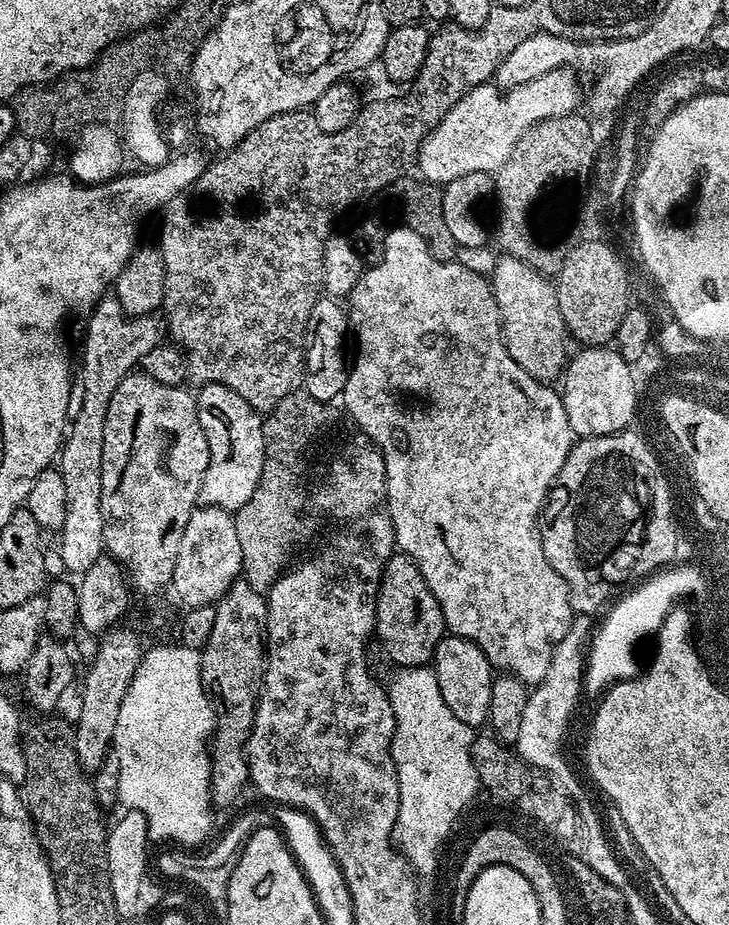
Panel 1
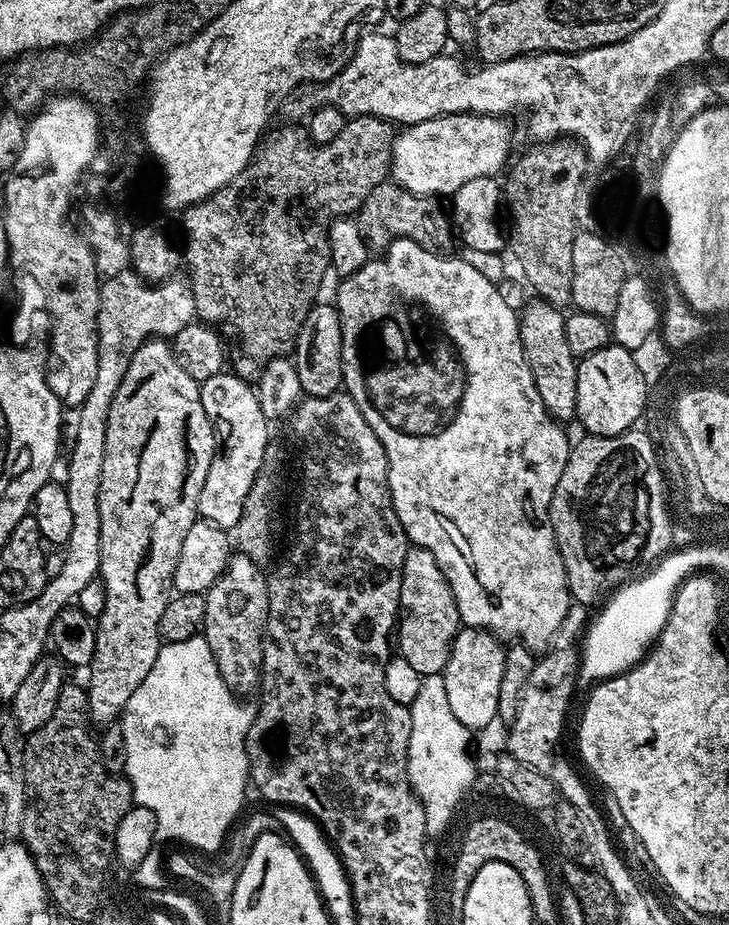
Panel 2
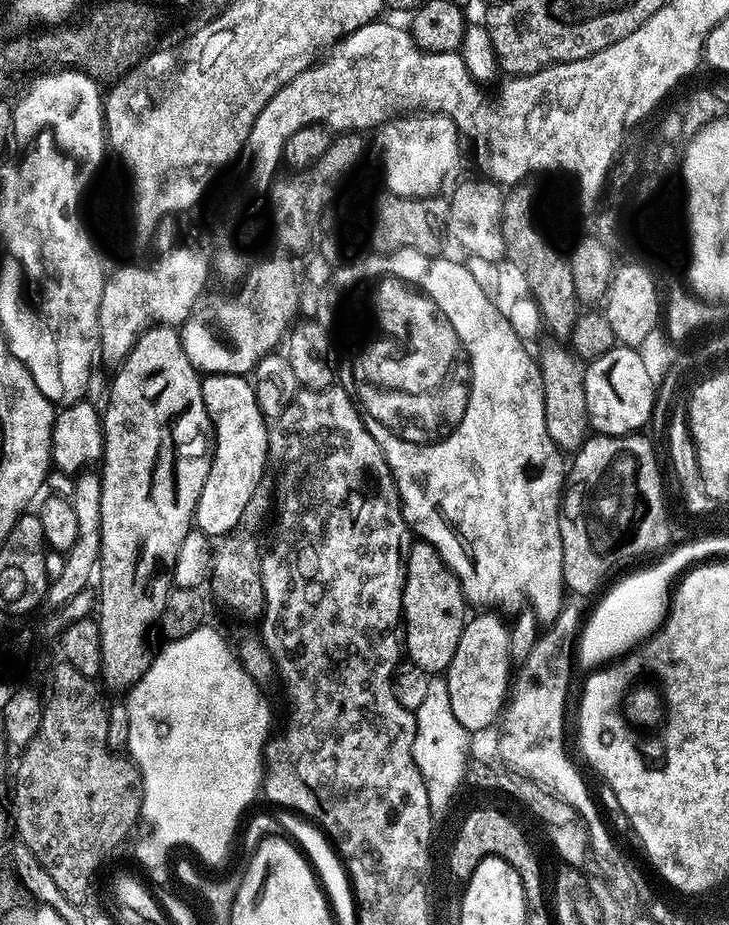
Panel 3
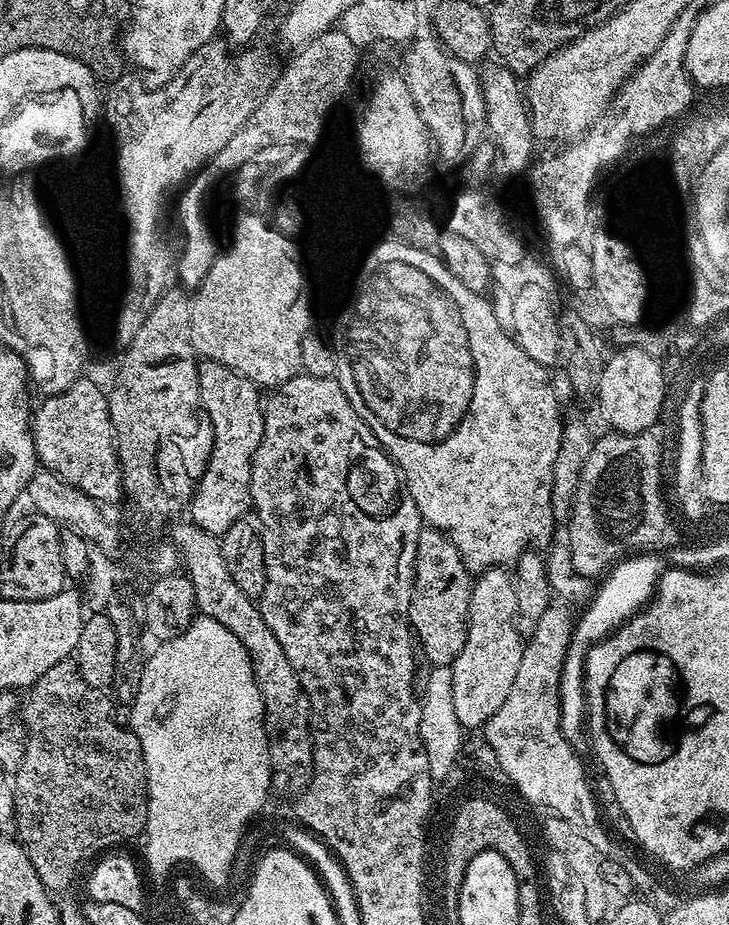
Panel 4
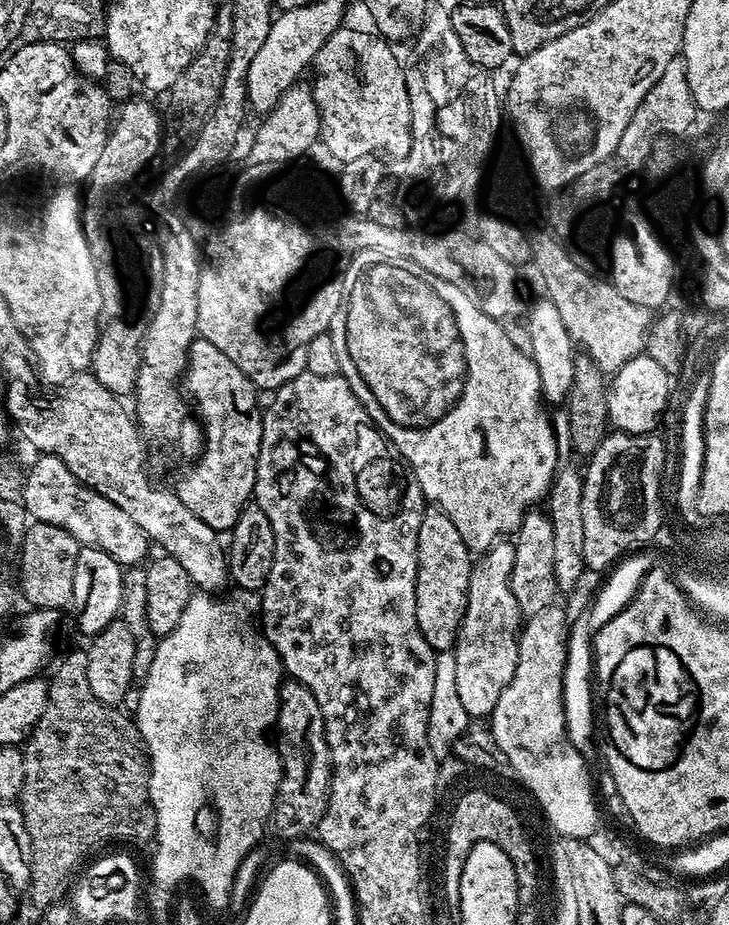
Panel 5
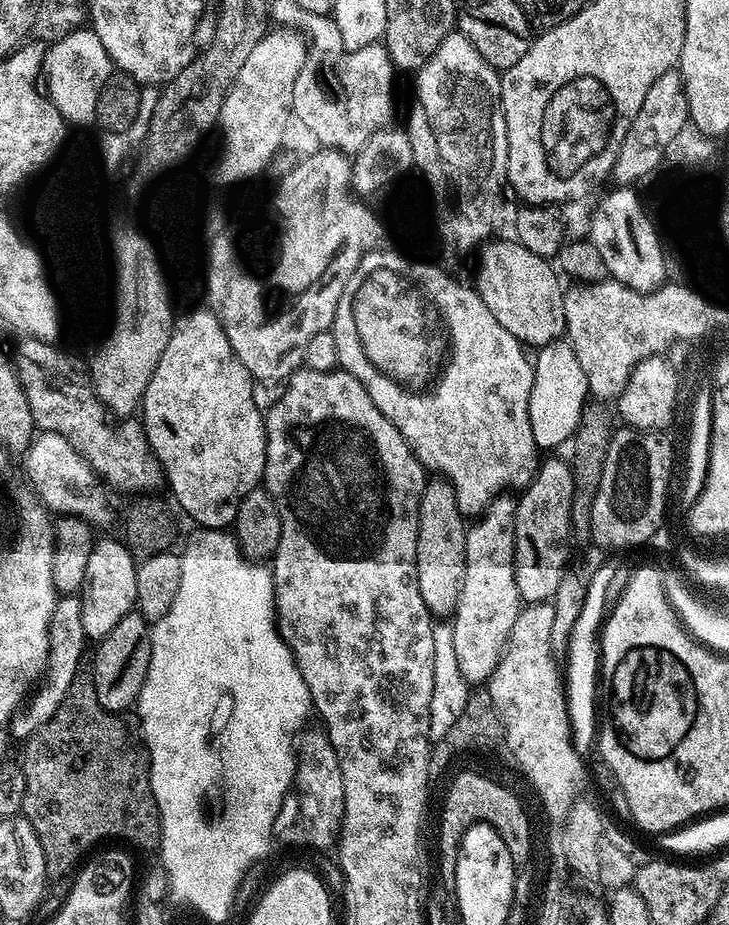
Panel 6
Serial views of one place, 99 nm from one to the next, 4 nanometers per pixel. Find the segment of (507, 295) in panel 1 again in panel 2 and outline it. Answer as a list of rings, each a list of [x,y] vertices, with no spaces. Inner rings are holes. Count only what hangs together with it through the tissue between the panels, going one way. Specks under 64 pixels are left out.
[[[532,298],[519,313],[520,337],[524,347],[524,357],[534,374],[534,386],[538,386],[538,398],[546,410],[557,422],[576,420],[576,403],[578,402],[578,357],[570,352],[564,329],[565,313],[542,299]]]

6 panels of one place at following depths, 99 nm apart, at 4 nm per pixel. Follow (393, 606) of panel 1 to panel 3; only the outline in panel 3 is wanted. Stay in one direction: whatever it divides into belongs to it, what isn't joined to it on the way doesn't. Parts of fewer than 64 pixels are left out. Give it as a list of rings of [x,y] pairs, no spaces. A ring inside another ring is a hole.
[[[419,538],[413,539],[408,551],[402,606],[402,644],[407,659],[409,656],[427,674],[447,673],[466,623],[464,591],[460,579],[454,574],[454,570],[450,570],[442,554],[438,554],[438,550],[430,546],[430,542]]]

